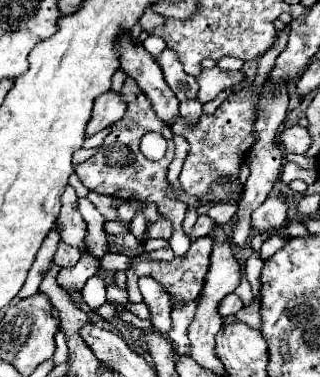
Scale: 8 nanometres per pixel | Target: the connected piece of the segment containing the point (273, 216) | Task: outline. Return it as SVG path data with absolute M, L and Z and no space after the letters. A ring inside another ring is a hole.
M267 197L265 203L253 213L251 227L257 233L271 233L285 225L287 201L283 197Z

